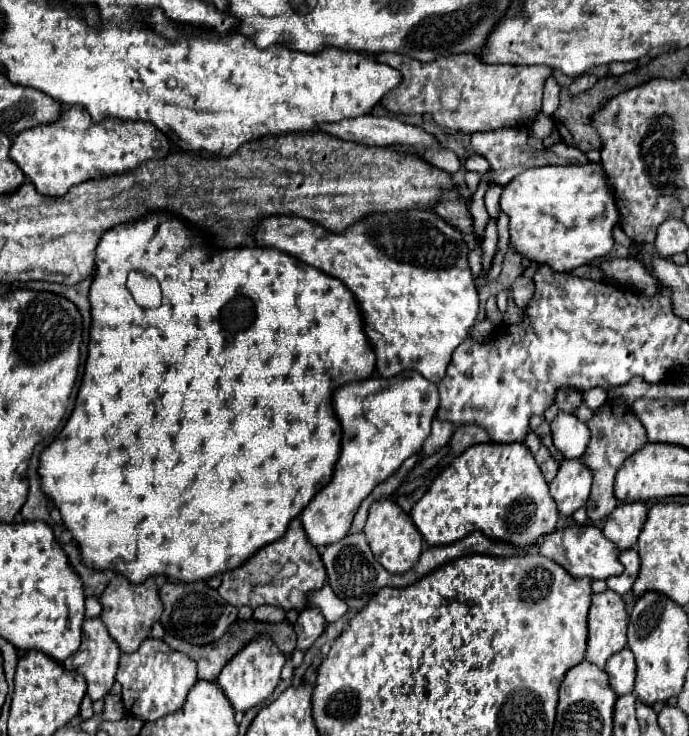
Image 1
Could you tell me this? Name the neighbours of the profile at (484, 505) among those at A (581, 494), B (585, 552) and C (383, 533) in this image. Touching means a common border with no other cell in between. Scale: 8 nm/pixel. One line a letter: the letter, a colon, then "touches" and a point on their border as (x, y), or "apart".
A: touches (552, 498)
B: touches (547, 533)
C: touches (417, 529)

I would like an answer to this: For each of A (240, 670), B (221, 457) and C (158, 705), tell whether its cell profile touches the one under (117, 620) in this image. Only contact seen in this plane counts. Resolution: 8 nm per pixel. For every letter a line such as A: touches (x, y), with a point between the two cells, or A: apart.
A: apart
B: touches (133, 581)
C: touches (138, 646)

